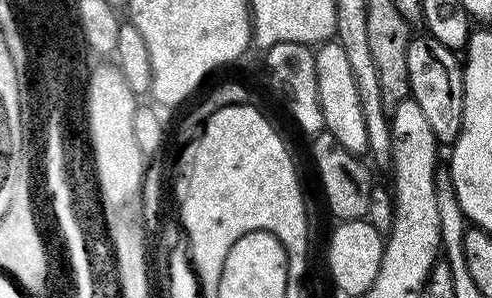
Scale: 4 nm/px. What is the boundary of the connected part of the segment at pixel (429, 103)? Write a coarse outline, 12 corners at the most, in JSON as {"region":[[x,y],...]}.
{"region":[[428,33],[410,38],[409,94],[438,144],[463,129],[458,52]]}

